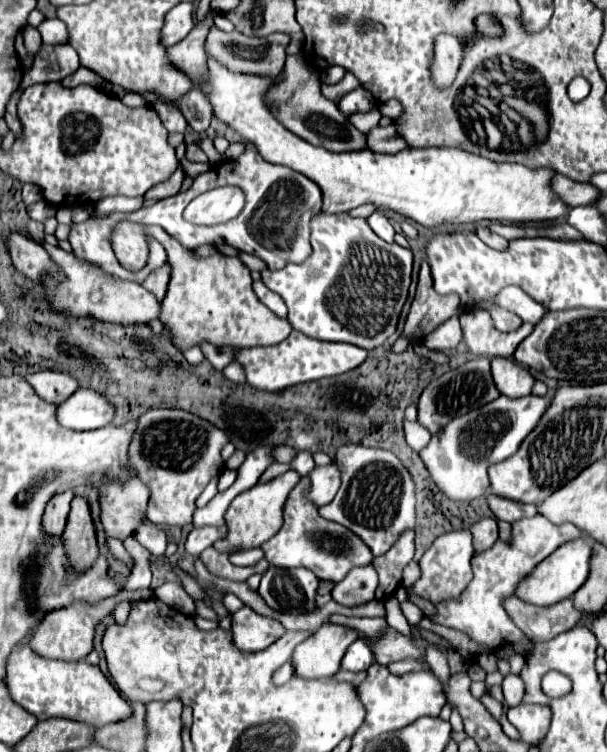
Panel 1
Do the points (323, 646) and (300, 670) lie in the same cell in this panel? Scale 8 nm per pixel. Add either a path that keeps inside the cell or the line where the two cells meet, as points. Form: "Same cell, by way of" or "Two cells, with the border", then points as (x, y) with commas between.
Same cell, by way of (311, 658)

